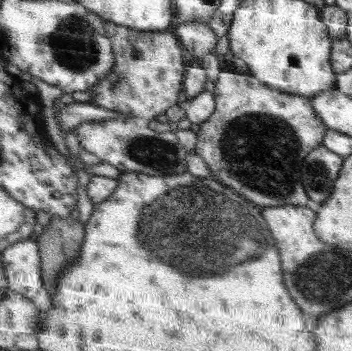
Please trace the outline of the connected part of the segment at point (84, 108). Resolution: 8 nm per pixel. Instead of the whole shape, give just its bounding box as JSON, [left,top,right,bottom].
[57,102,131,135]

